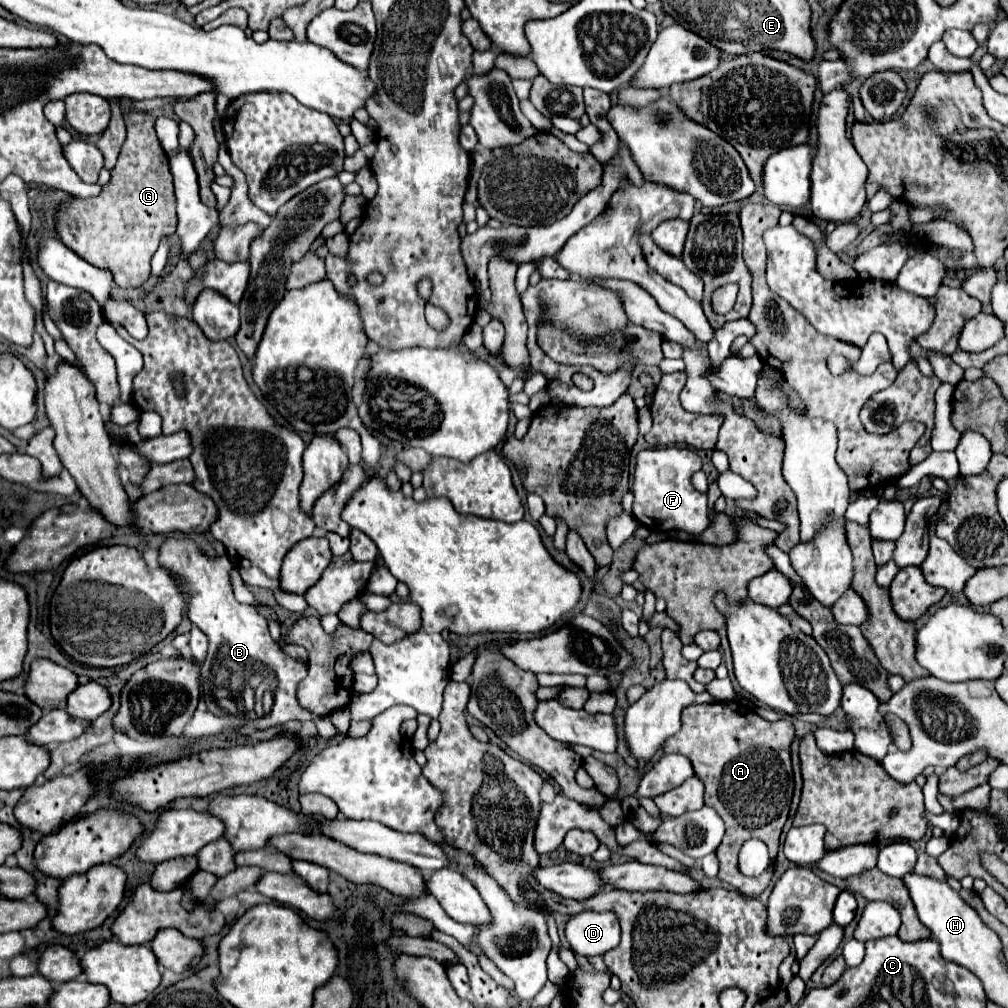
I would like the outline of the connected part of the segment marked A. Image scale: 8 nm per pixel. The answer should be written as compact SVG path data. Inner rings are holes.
M735 700L687 706L681 714L681 722L681 730L665 740L661 750L665 754L679 752L691 760L695 776L705 786L705 804L715 808L727 826L725 838L715 852L721 866L717 878L735 886L741 894L757 898L771 882L779 836L793 796L791 744L795 738L795 726L785 720L767 722ZM751 838L763 840L771 856L771 866L758 877L746 877L737 868L739 848Z

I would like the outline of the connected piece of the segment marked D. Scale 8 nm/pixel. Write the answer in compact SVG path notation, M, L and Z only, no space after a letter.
M583 912L569 918L565 938L575 954L601 956L619 944L619 922L613 912Z

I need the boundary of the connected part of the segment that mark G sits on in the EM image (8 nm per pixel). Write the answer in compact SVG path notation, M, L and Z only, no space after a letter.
M129 100L121 102L127 138L121 156L111 170L111 182L97 198L75 198L63 204L57 214L57 234L61 242L93 266L109 268L119 288L141 286L151 276L151 258L163 236L171 236L177 226L173 178L169 158L155 134L155 116L129 110Z

